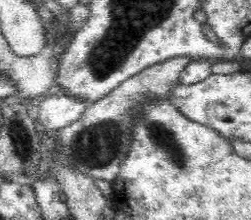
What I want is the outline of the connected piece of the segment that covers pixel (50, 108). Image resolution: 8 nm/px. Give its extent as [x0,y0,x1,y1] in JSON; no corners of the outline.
[38,93,90,134]

